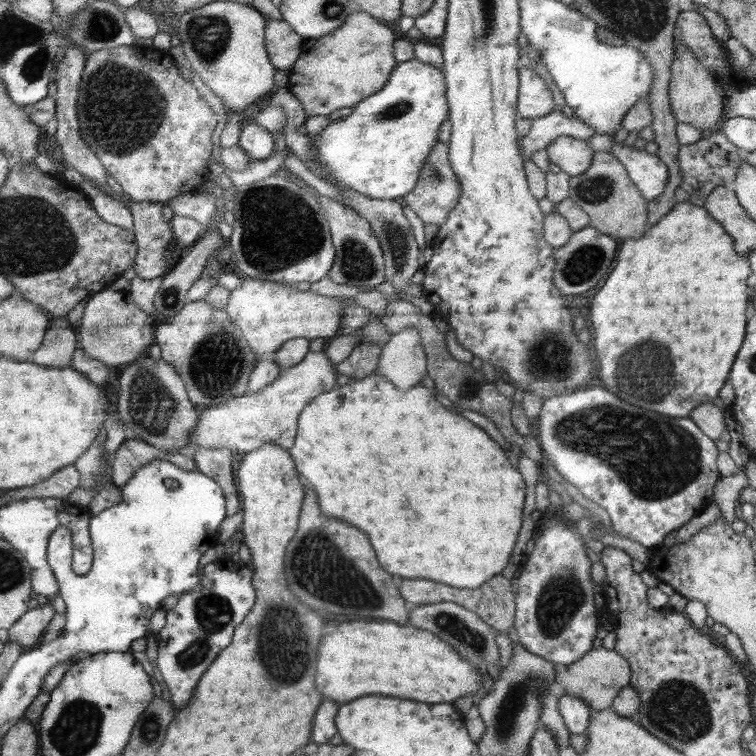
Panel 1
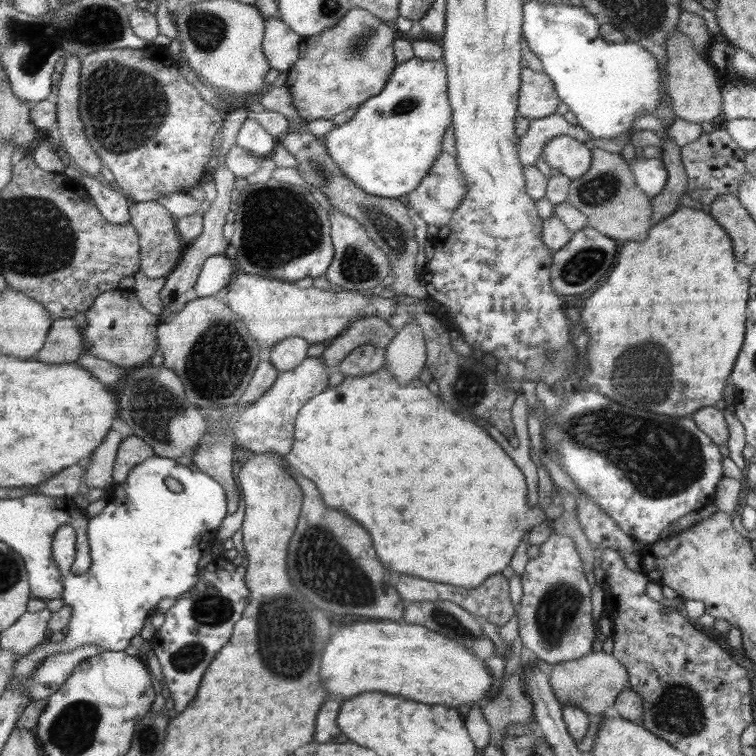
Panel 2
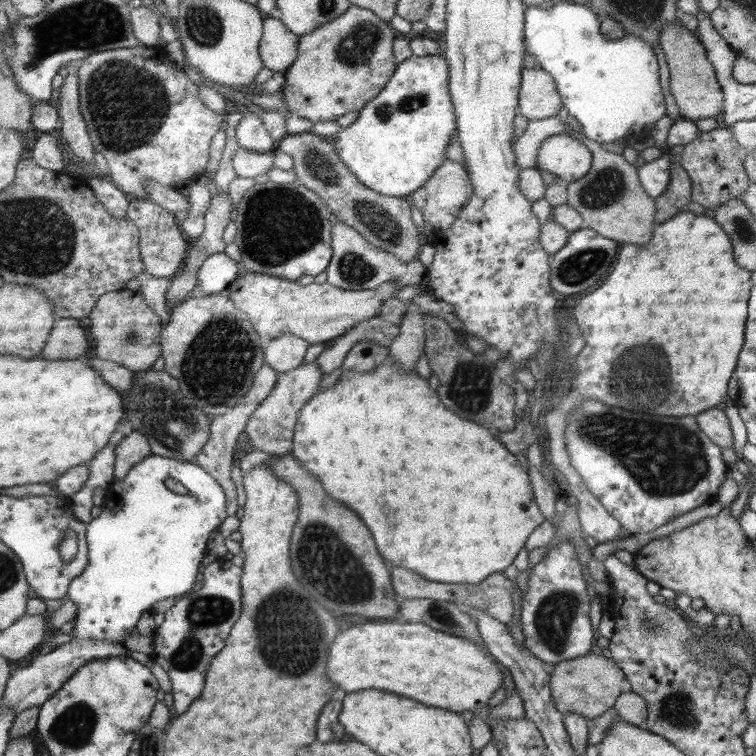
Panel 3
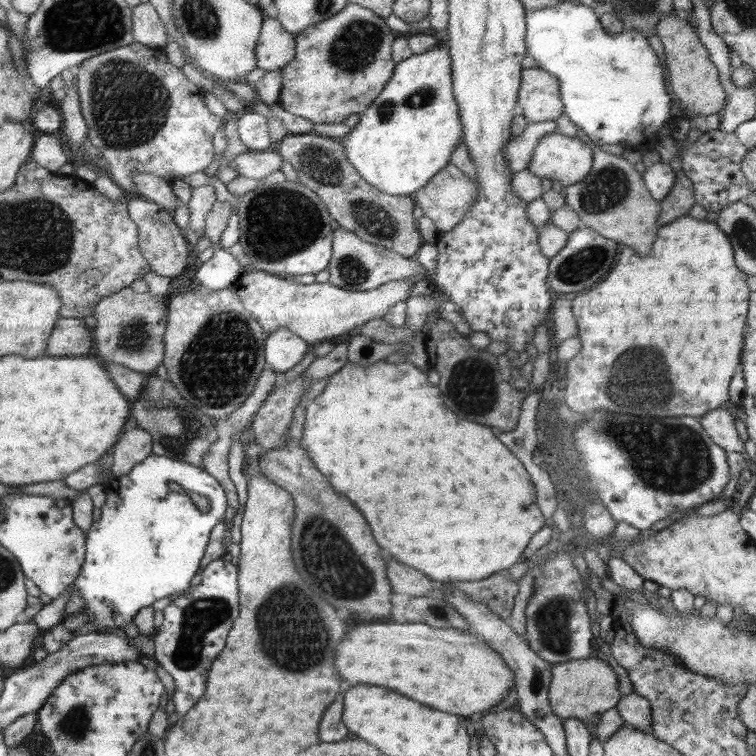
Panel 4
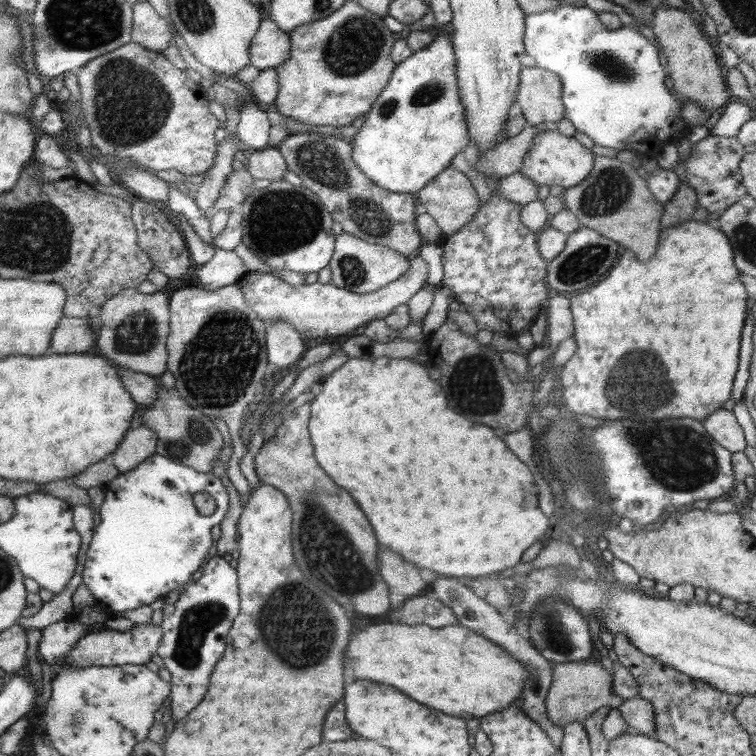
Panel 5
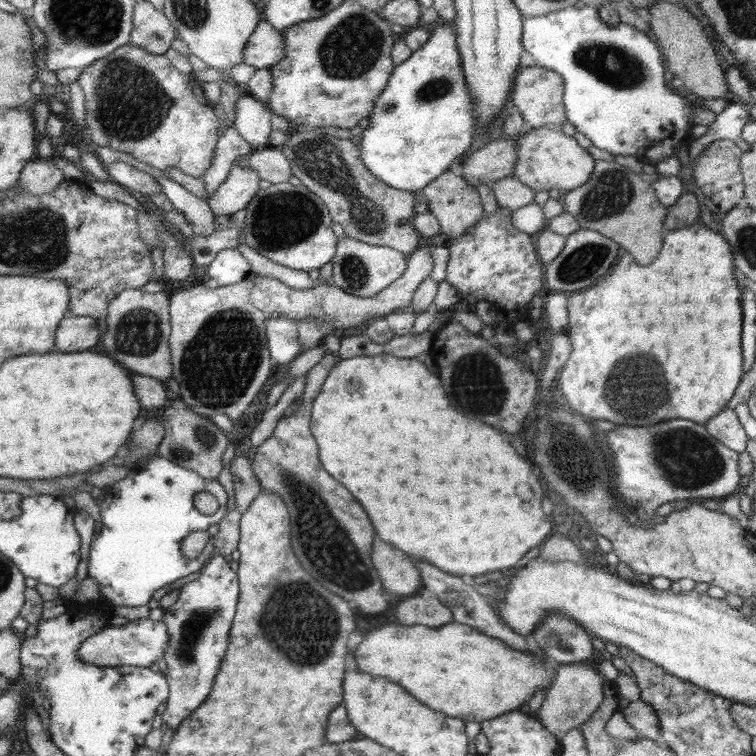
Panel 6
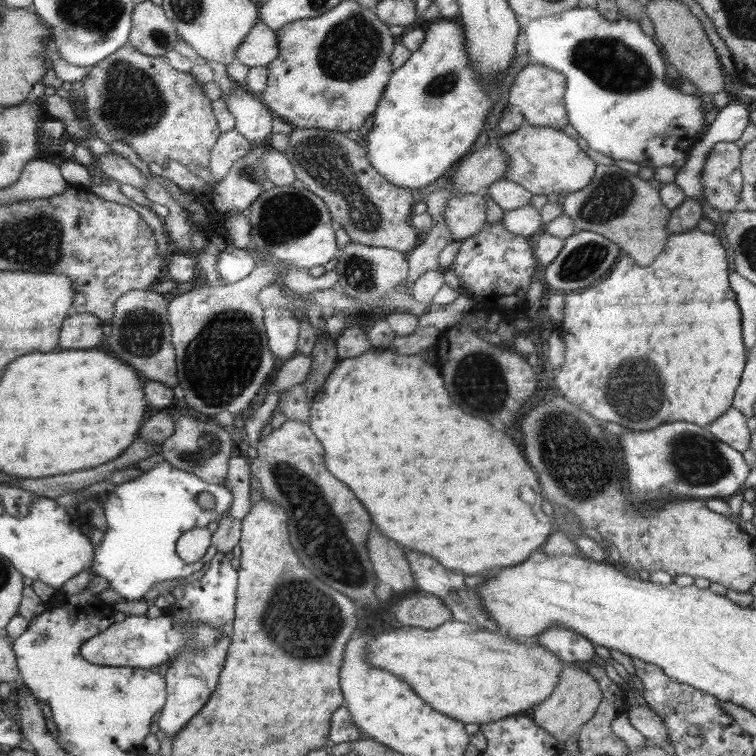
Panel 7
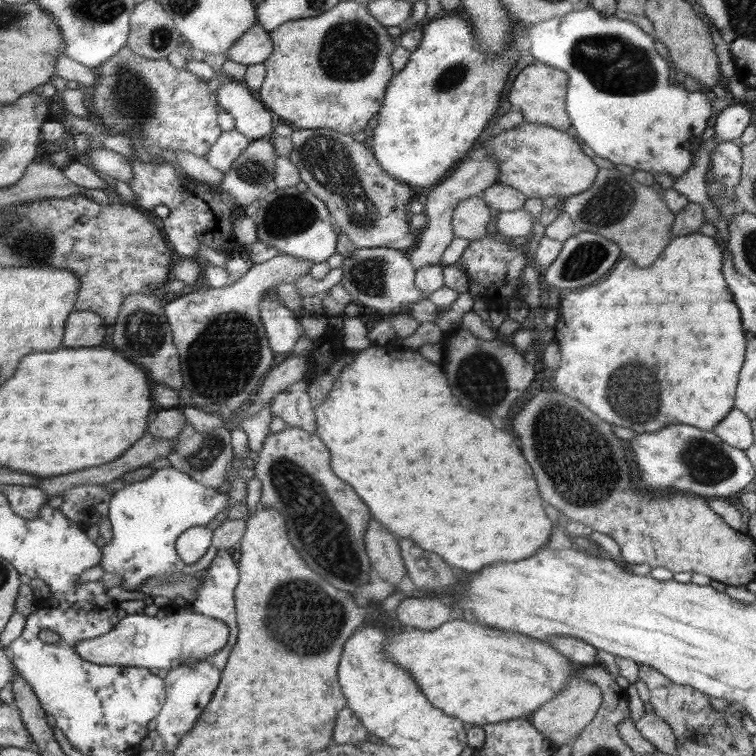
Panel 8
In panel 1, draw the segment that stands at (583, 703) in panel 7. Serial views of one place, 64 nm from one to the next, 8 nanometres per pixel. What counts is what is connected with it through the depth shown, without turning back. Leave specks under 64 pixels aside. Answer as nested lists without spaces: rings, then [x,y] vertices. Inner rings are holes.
[[[592,648],[583,658],[577,662],[568,665],[568,670],[558,672],[555,677],[556,692],[558,694],[576,695],[584,699],[591,710],[608,709],[613,704],[617,691],[622,687],[629,685],[631,680],[631,669],[620,653],[616,650],[607,650],[606,648]]]

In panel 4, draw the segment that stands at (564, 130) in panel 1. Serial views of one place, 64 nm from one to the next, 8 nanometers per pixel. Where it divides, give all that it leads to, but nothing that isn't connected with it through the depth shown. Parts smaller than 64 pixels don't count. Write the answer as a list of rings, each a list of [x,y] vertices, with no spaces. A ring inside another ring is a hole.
[[[554,120],[529,123],[524,133],[514,137],[506,146],[510,171],[518,172],[528,169],[539,141],[546,137],[546,134],[554,132],[558,132],[557,123]]]

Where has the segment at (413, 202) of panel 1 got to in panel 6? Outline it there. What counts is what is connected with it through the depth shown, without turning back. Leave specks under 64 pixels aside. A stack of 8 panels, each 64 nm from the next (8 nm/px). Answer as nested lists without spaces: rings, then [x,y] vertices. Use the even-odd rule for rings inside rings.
[[[450,170],[431,181],[422,192],[424,192],[429,212],[438,220],[441,232],[450,239],[457,239],[466,233],[484,215],[483,204],[476,188],[473,188],[462,175],[458,176]]]

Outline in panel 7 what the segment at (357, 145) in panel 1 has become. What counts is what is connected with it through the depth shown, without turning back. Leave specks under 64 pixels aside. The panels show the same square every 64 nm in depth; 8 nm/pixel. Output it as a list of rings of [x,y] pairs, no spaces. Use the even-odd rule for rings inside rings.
[[[448,19],[441,20],[432,23],[424,33],[424,42],[402,66],[393,69],[374,111],[374,126],[363,139],[366,159],[372,168],[390,184],[410,190],[428,188],[468,156],[495,103],[484,92],[486,86],[474,72],[464,44],[464,28],[460,24]]]

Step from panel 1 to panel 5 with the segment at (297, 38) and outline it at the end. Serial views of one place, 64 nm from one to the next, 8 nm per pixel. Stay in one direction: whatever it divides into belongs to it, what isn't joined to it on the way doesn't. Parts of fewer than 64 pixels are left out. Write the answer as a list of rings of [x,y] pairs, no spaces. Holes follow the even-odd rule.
[[[263,18],[250,44],[250,64],[259,70],[274,69],[290,58],[290,50],[290,35],[274,20]]]

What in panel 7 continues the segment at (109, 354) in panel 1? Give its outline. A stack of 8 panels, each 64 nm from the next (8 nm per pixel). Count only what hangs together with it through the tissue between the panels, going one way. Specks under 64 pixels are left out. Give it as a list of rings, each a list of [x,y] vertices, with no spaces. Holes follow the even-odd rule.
[[[132,289],[122,294],[114,303],[114,315],[112,315],[112,322],[109,323],[112,331],[107,342],[108,350],[114,352],[116,358],[124,360],[128,366],[132,366],[142,376],[146,376],[146,379],[162,382],[162,384],[174,388],[180,384],[180,380],[178,380],[178,374],[176,374],[176,354],[171,340],[171,326],[167,311],[168,303],[167,295],[164,297],[164,294],[153,290]]]

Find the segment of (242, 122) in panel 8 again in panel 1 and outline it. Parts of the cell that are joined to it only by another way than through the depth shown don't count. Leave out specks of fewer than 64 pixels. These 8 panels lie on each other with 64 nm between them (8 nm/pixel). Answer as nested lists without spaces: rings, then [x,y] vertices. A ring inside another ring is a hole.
[[[248,123],[241,130],[237,146],[250,158],[261,160],[275,153],[272,134],[260,127],[258,123]]]

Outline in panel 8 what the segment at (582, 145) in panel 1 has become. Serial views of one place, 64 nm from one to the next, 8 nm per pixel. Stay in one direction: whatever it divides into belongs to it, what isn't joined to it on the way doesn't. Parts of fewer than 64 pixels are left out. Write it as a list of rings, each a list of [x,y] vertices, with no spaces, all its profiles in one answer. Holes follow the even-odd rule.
[[[528,122],[511,130],[497,130],[496,135],[486,141],[479,153],[482,156],[487,156],[487,154],[491,154],[499,163],[500,174],[496,178],[497,183],[520,190],[528,199],[539,198],[543,200],[548,197],[557,197],[563,201],[574,194],[581,194],[594,183],[599,169],[591,158],[582,152],[579,139],[568,136],[566,131],[556,131],[547,125]]]

